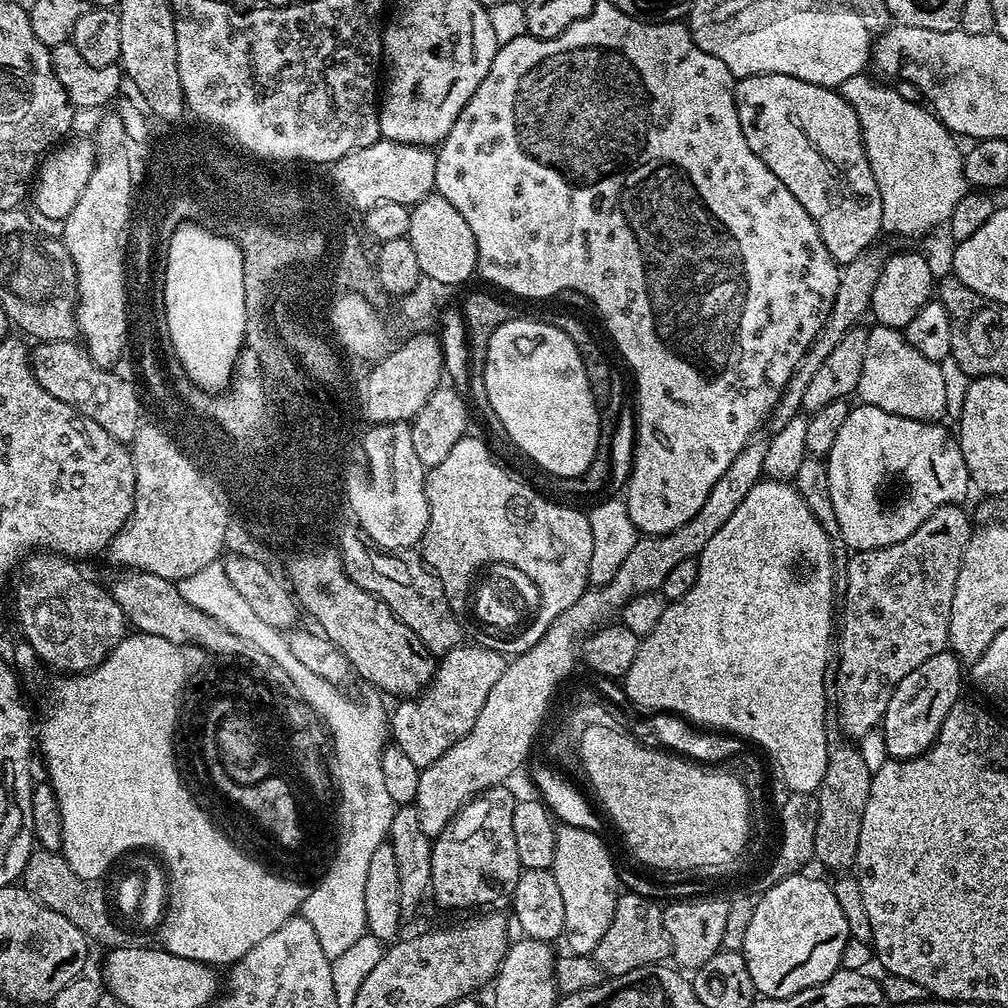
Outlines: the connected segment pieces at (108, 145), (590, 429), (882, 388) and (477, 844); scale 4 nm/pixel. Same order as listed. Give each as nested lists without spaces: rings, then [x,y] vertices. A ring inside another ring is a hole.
[[[116,114],[105,115],[99,121],[94,135],[98,155],[90,182],[86,182],[86,190],[82,190],[78,202],[74,202],[74,210],[70,210],[63,221],[62,239],[76,271],[76,330],[87,353],[104,364],[116,356],[124,322],[123,289],[119,286],[124,248],[121,231],[131,200],[128,197],[128,159],[125,159],[126,133]]]
[[[525,318],[506,322],[505,325],[499,326],[498,330],[494,330],[494,334],[490,338],[489,349],[486,350],[484,374],[487,397],[490,398],[490,406],[494,410],[494,414],[498,414],[502,432],[505,432],[538,467],[545,468],[546,471],[553,472],[556,476],[568,476],[567,478],[581,476],[590,466],[598,446],[600,409],[598,407],[598,398],[592,392],[590,382],[586,378],[584,363],[580,357],[580,351],[576,349],[575,342],[570,338],[566,338],[566,334],[562,334],[562,330],[558,330],[550,322],[544,321],[543,324],[540,320],[525,320]]]
[[[873,323],[868,328],[866,338],[866,358],[862,361],[862,378],[858,378],[855,395],[860,404],[869,404],[878,410],[886,410],[886,414],[898,414],[902,418],[936,422],[946,413],[946,385],[942,378],[942,370],[937,361],[926,358],[908,341],[903,331],[885,324]]]
[[[508,786],[487,788],[473,800],[460,807],[460,811],[432,840],[432,857],[430,858],[431,899],[436,899],[444,908],[470,908],[474,904],[492,906],[500,895],[511,897],[514,886],[518,886],[521,874],[518,845],[514,842],[514,806],[517,797],[512,796]]]

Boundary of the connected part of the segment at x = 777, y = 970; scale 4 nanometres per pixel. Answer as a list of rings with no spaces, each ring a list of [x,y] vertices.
[[[794,875],[777,882],[762,892],[761,900],[755,901],[754,918],[750,918],[750,927],[746,929],[743,954],[750,978],[754,978],[754,986],[760,996],[790,998],[790,994],[798,994],[826,982],[841,969],[842,950],[846,950],[846,942],[850,938],[842,906],[838,906],[838,898],[834,898],[831,883],[823,884],[806,875]]]

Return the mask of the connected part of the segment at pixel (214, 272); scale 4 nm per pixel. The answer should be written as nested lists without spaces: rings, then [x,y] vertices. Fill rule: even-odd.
[[[186,230],[170,253],[172,272],[168,275],[168,309],[174,318],[174,339],[190,365],[189,378],[199,388],[224,390],[229,387],[232,356],[238,355],[242,312],[246,308],[243,284],[243,256],[237,242],[227,236],[220,242],[204,231]]]

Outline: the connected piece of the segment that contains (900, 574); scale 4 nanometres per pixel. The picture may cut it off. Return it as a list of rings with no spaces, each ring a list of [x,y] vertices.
[[[959,503],[938,506],[938,510],[934,510],[934,514],[930,514],[930,518],[926,518],[926,522],[922,522],[922,526],[918,526],[918,530],[914,530],[914,534],[910,534],[910,538],[902,538],[902,542],[894,542],[894,546],[862,550],[861,552],[853,551],[849,555],[846,586],[842,589],[842,596],[844,596],[844,621],[841,624],[839,621],[838,624],[840,661],[837,664],[835,661],[834,664],[834,672],[836,668],[837,692],[837,696],[834,696],[834,710],[840,716],[840,731],[844,733],[845,737],[859,738],[873,731],[883,721],[886,714],[886,706],[890,706],[890,698],[894,694],[898,682],[902,682],[902,678],[906,678],[906,674],[910,674],[910,670],[922,666],[922,662],[926,662],[926,658],[934,658],[934,654],[938,654],[948,648],[948,631],[950,630],[950,614],[952,613],[952,603],[954,602],[954,586],[958,582],[964,551],[974,531],[974,523],[972,524],[971,518],[960,507]]]

